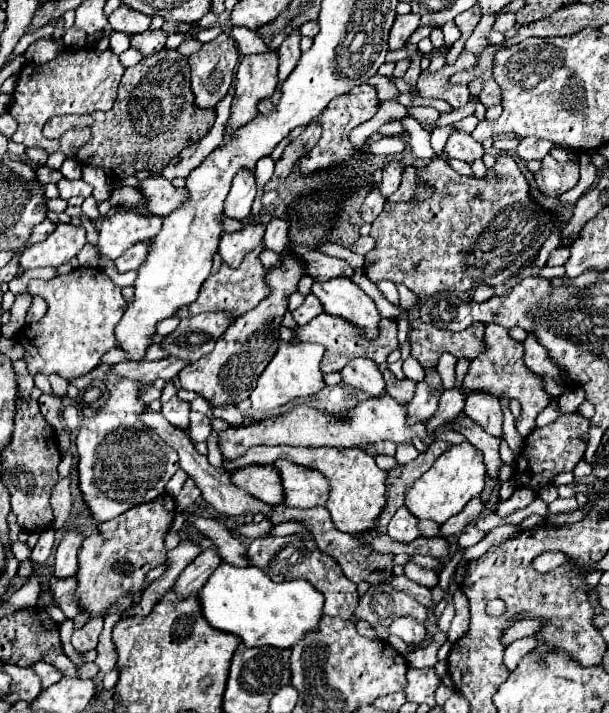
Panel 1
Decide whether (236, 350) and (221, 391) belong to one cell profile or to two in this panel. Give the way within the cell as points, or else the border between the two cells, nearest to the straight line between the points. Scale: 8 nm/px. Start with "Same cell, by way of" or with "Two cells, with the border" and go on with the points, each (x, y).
Same cell, by way of (227, 353), (209, 377)

